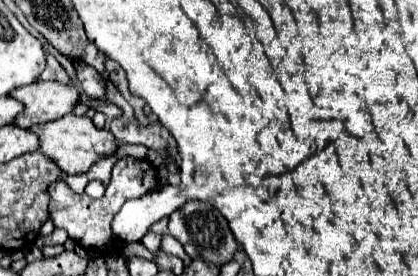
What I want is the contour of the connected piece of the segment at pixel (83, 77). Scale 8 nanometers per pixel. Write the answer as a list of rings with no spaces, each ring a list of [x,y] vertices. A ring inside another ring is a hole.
[[[79,59],[73,61],[73,65],[75,65],[77,79],[79,79],[83,91],[85,91],[89,97],[99,97],[99,99],[103,99],[103,93],[105,93],[105,81],[95,73],[95,69],[89,67],[89,65],[85,67],[83,61],[79,61]]]

